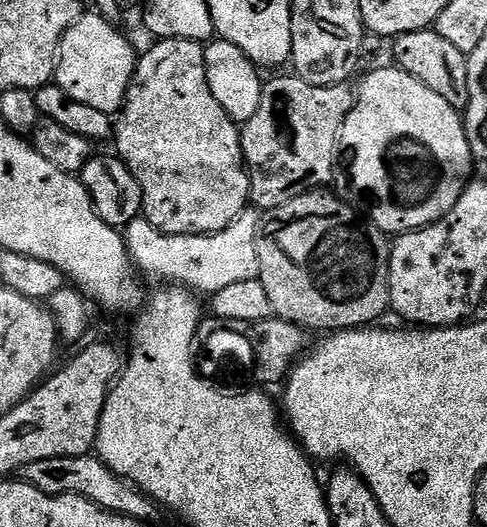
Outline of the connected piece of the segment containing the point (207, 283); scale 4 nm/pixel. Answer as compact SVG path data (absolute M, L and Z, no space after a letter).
M246 208L245 212L237 216L226 229L218 233L204 233L203 235L171 235L160 233L151 223L144 219L130 222L124 230L123 236L129 247L129 256L138 266L145 268L147 274L157 279L167 279L177 287L184 287L198 294L214 295L223 291L233 283L242 283L258 276L257 272L257 227L259 213L256 208Z

